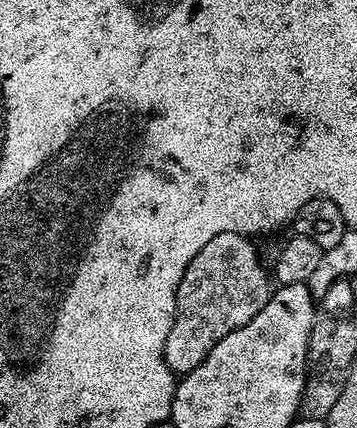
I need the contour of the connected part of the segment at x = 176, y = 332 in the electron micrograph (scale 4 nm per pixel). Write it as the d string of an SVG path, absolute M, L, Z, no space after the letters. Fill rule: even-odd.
M242 233L214 235L214 239L190 259L190 267L186 267L182 283L178 283L174 327L170 327L170 335L166 335L164 348L164 358L173 373L183 375L194 371L230 331L246 327L246 323L266 307L270 273L264 270L259 251L248 241L251 240Z

